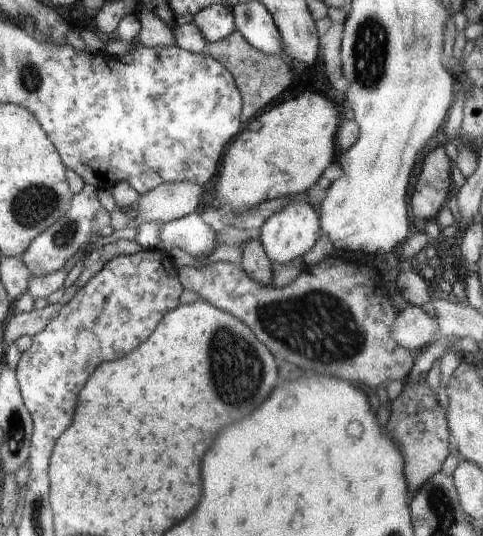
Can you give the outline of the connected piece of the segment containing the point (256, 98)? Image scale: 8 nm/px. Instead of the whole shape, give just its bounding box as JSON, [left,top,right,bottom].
[208,30,293,122]

